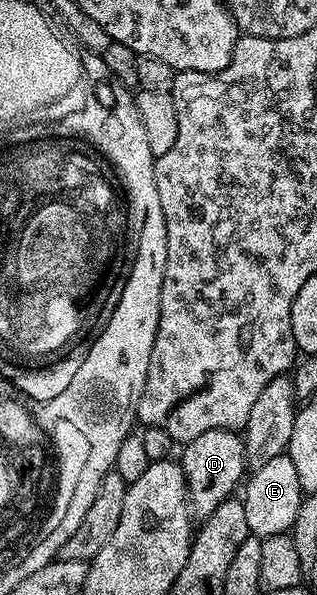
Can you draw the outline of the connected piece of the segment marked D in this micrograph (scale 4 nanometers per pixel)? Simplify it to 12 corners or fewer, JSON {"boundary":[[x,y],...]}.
{"boundary":[[209,430],[181,447],[190,512],[212,516],[248,467],[243,435]]}

